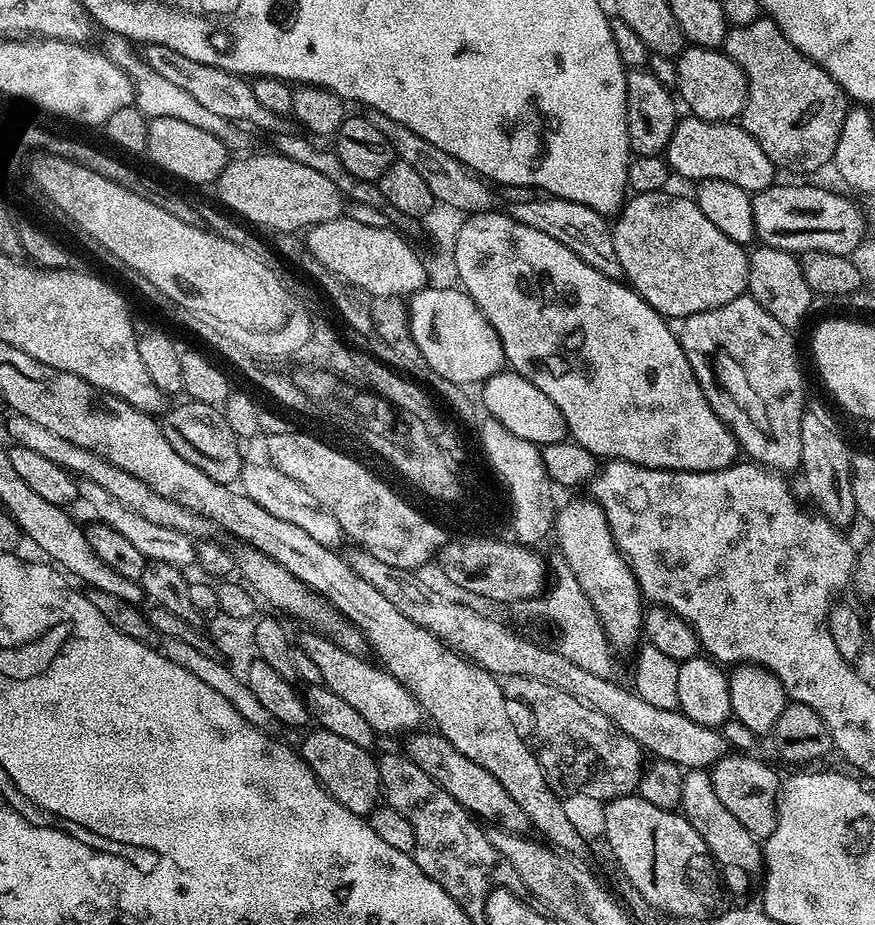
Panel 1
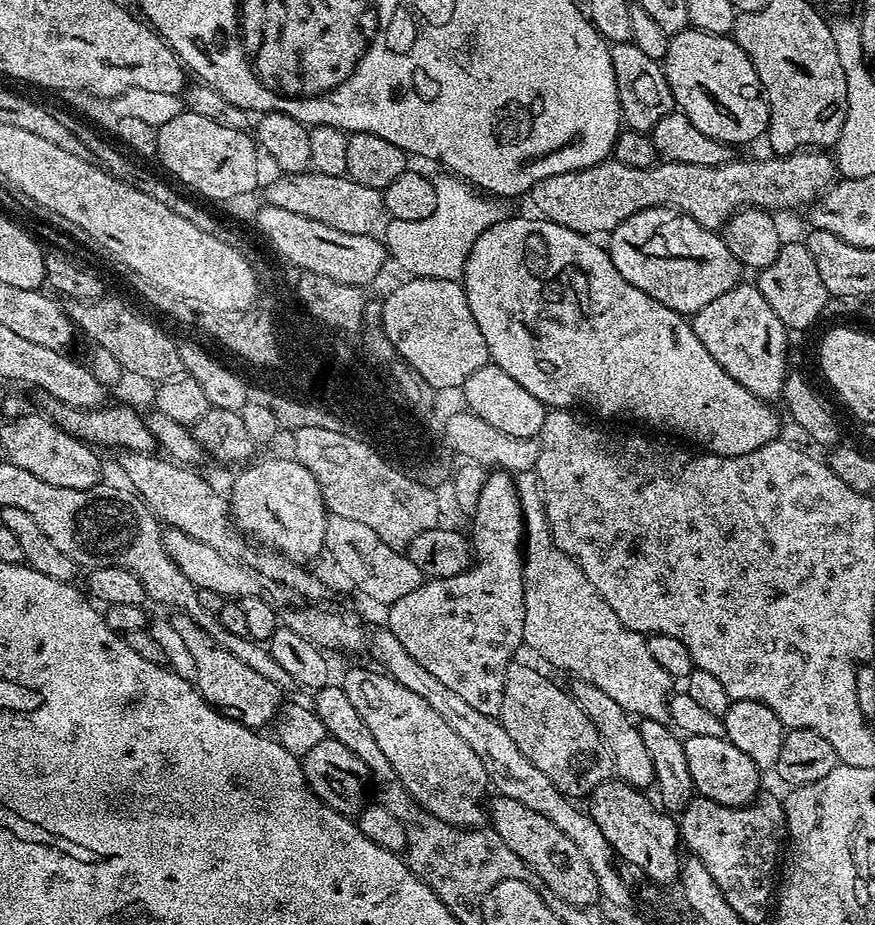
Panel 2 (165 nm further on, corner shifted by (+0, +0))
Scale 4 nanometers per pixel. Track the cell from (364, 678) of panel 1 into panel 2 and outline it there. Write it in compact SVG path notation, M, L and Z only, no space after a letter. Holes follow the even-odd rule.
M352 668L342 679L342 687L346 698L354 705L354 710L362 714L362 722L366 722L366 730L374 734L382 754L386 754L390 766L394 766L396 777L406 786L406 790L434 818L442 818L447 824L457 824L460 828L475 828L486 820L486 800L484 791L489 791L490 781L478 754L458 738L458 733L446 723L442 714L437 714L430 707L426 698L418 698L414 690L406 690L394 677L383 670L372 668Z

